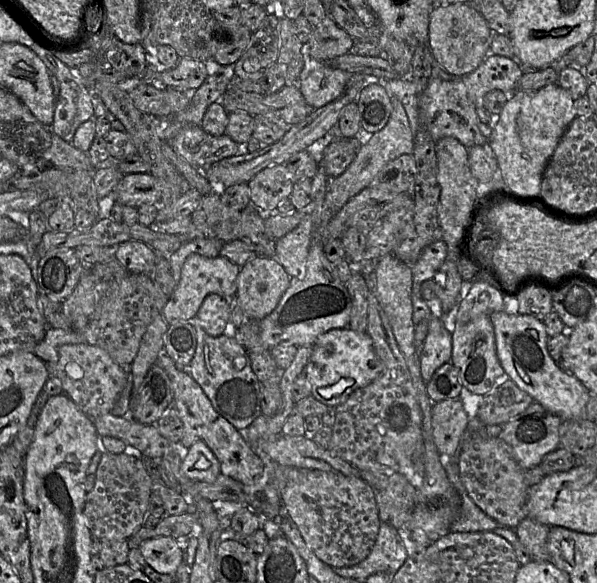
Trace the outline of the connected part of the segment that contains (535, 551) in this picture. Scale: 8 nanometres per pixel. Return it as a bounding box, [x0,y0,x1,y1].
[514,517,552,561]

